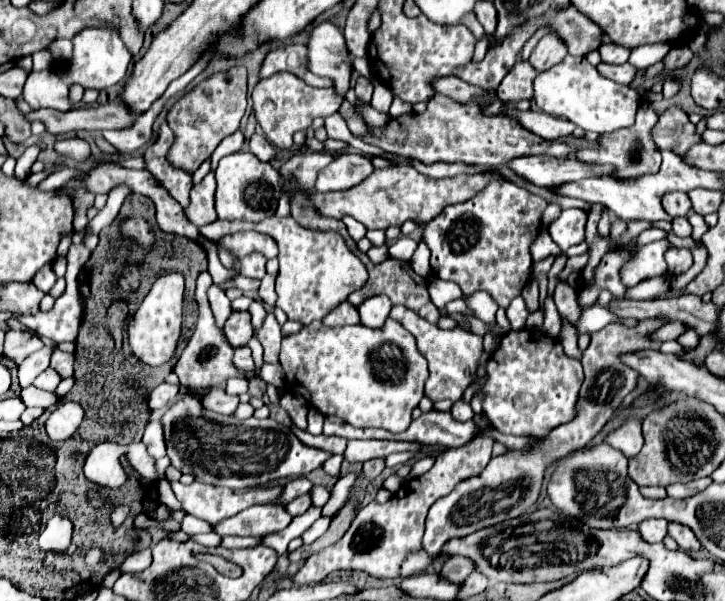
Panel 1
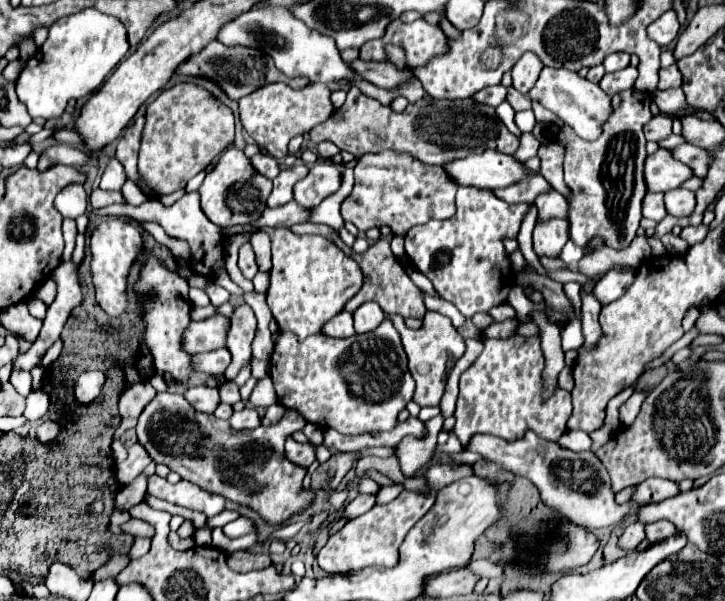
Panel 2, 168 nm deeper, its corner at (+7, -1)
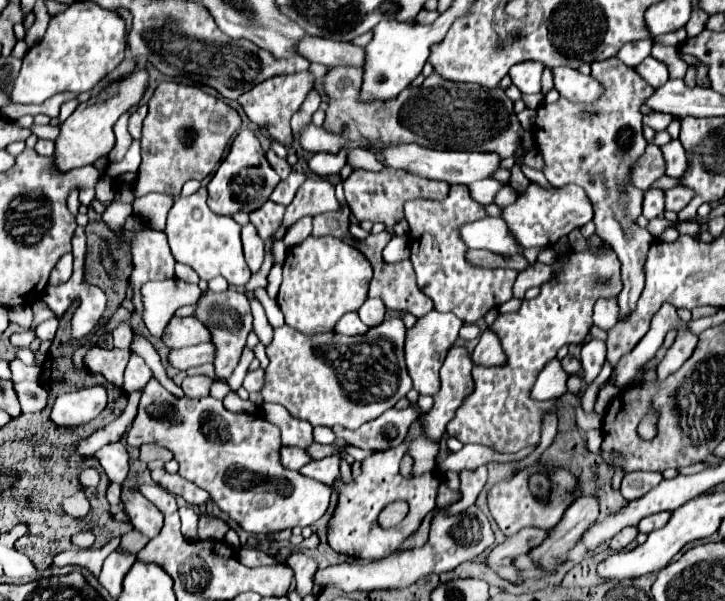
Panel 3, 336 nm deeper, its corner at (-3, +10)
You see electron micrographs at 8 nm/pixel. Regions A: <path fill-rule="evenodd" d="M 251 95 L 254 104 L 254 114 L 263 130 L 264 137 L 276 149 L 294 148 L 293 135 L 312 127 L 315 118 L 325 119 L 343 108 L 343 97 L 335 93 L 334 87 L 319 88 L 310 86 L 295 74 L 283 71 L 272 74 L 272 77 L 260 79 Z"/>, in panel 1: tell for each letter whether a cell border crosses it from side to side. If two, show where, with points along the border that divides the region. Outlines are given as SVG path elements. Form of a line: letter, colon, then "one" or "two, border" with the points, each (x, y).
A: one

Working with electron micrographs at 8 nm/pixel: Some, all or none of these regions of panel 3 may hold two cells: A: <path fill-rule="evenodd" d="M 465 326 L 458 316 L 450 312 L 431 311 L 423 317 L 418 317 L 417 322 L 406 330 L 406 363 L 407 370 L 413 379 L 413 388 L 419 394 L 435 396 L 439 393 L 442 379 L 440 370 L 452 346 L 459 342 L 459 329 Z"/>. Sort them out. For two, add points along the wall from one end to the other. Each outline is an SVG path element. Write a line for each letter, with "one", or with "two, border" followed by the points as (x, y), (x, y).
A: one

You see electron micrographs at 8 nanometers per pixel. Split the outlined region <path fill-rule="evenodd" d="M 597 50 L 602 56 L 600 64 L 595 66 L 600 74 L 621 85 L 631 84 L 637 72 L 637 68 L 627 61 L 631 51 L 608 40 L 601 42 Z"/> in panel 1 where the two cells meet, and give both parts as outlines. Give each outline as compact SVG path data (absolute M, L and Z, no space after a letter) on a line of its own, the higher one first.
M606 40L606 42L601 42L597 50L600 56L602 56L601 62L615 65L626 63L631 53L628 48L623 48L623 46L608 42L608 40Z
M627 61L624 64L606 64L606 62L600 62L595 66L600 74L603 74L606 78L609 78L613 82L617 82L621 85L629 85L633 81L637 68L631 66Z

